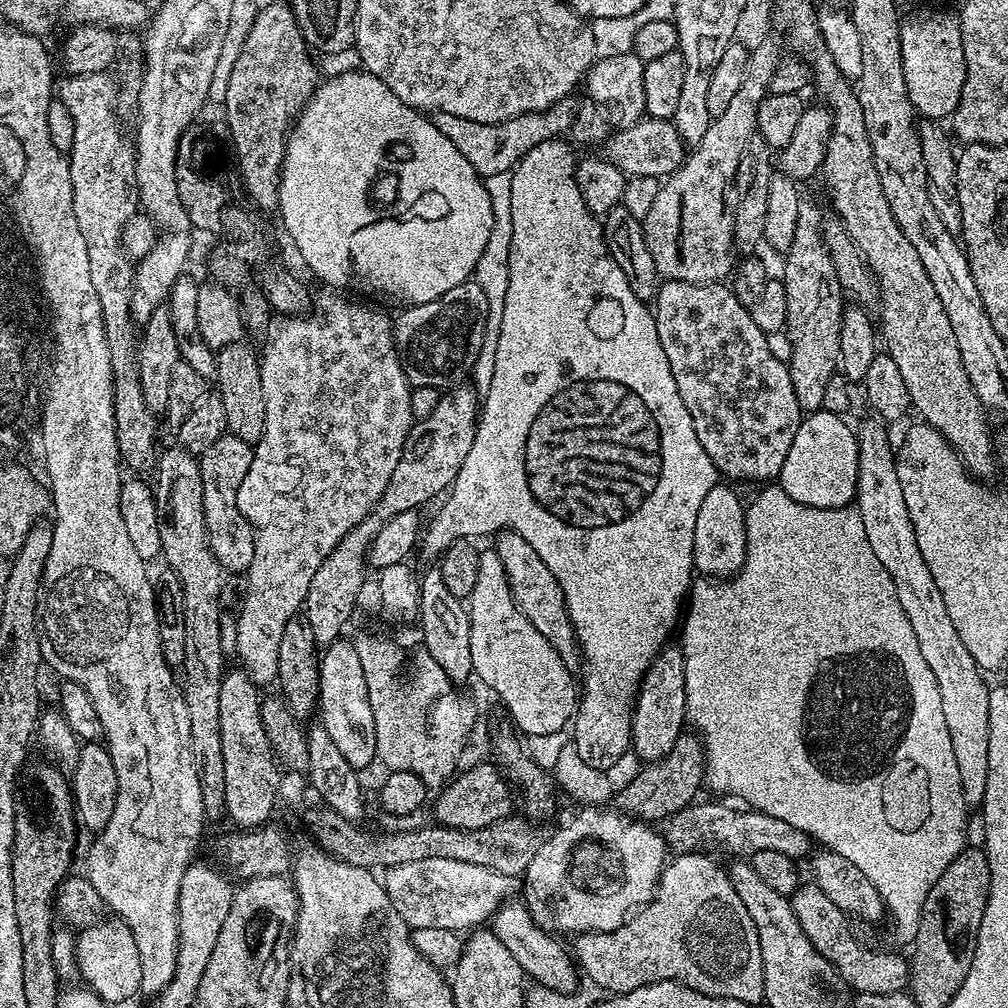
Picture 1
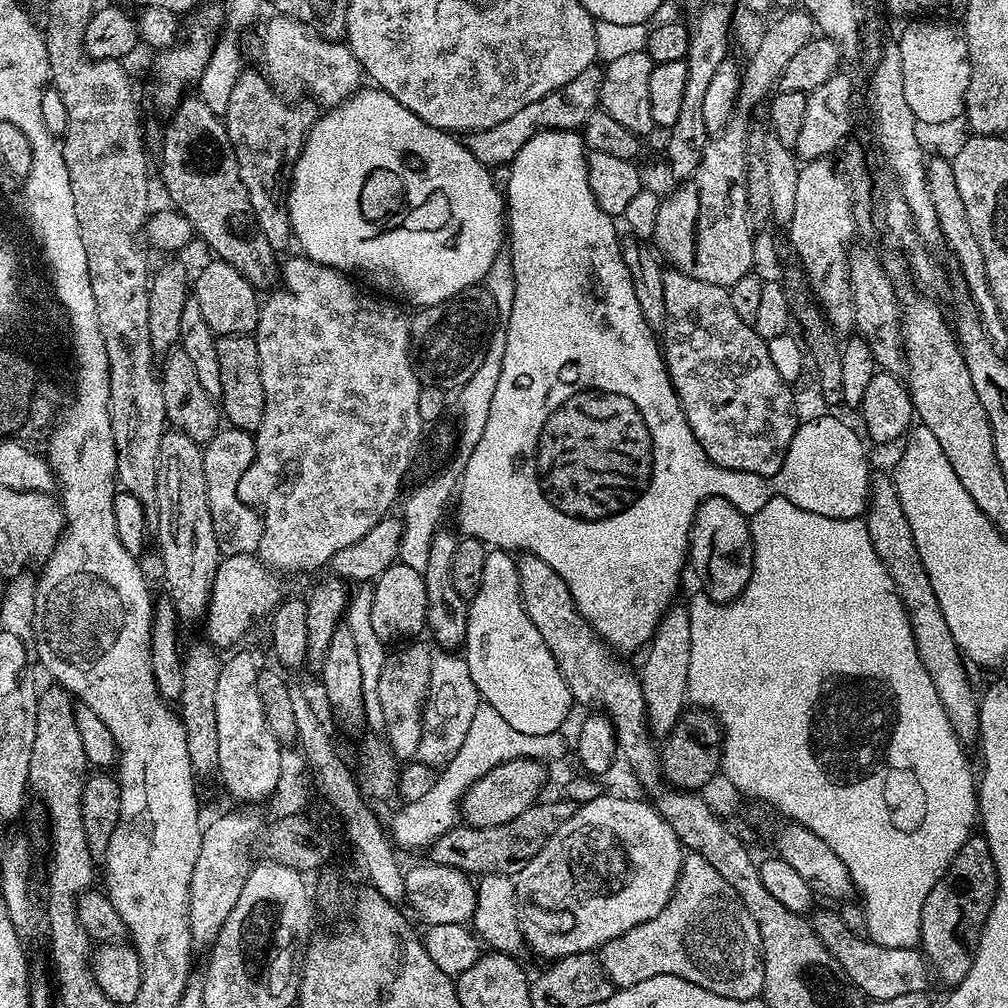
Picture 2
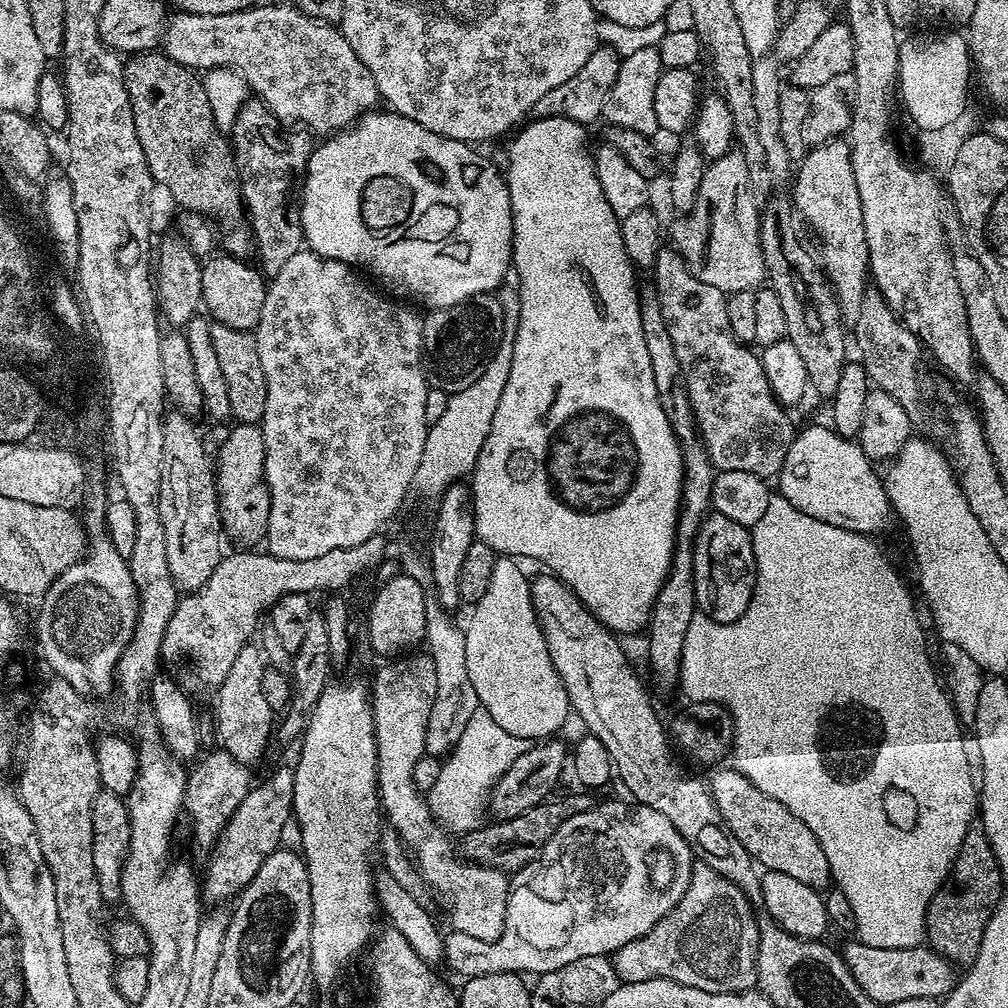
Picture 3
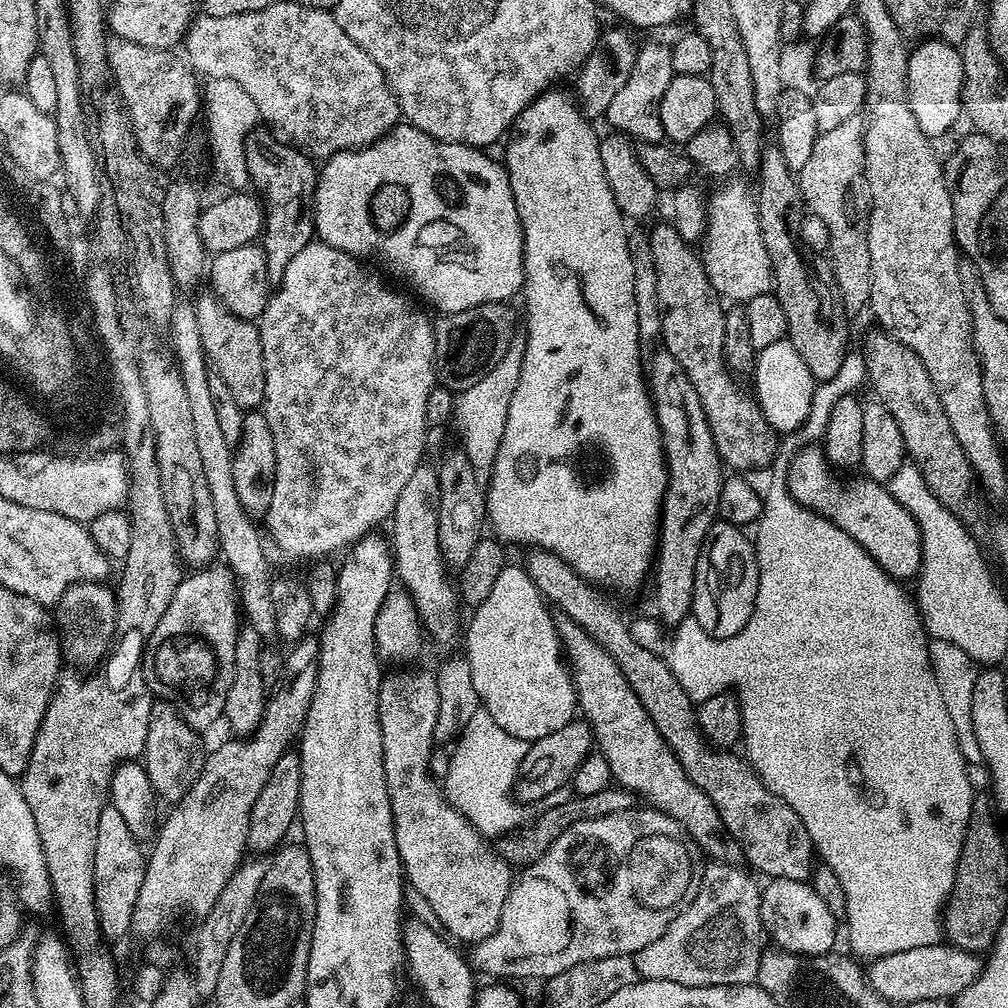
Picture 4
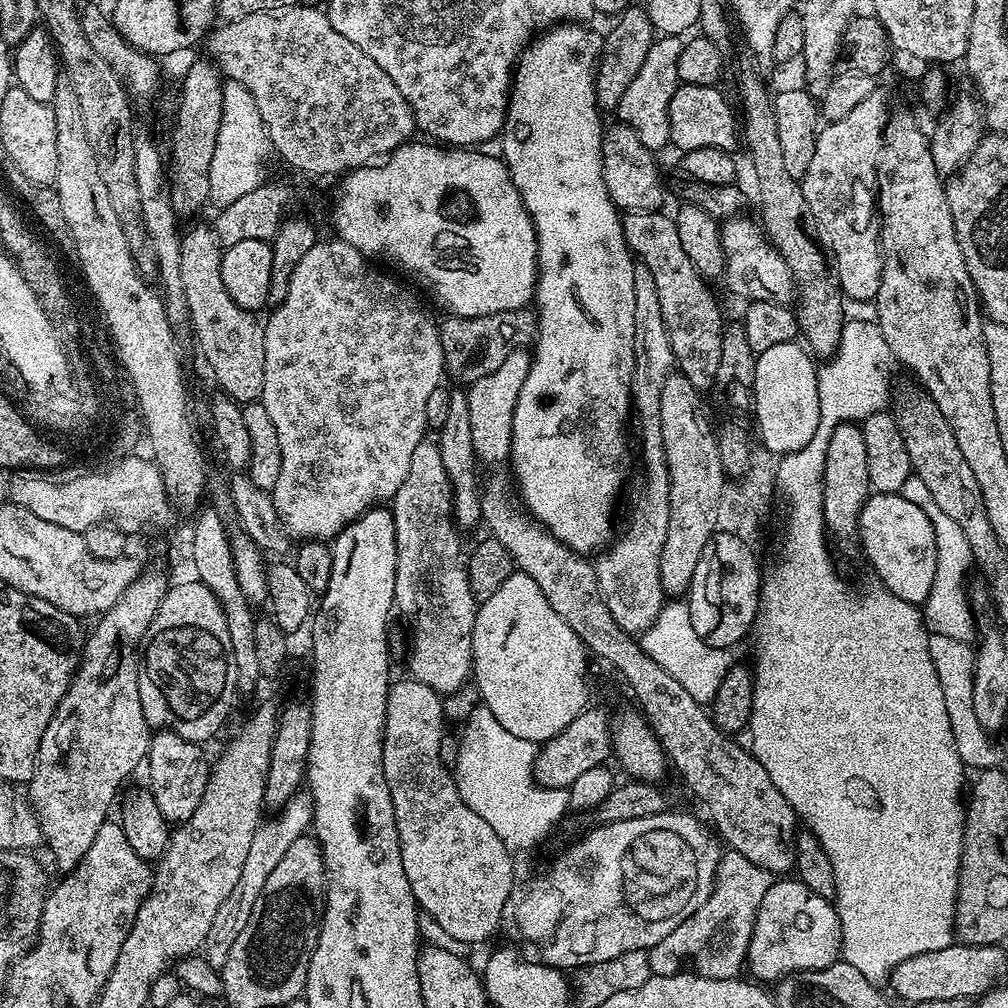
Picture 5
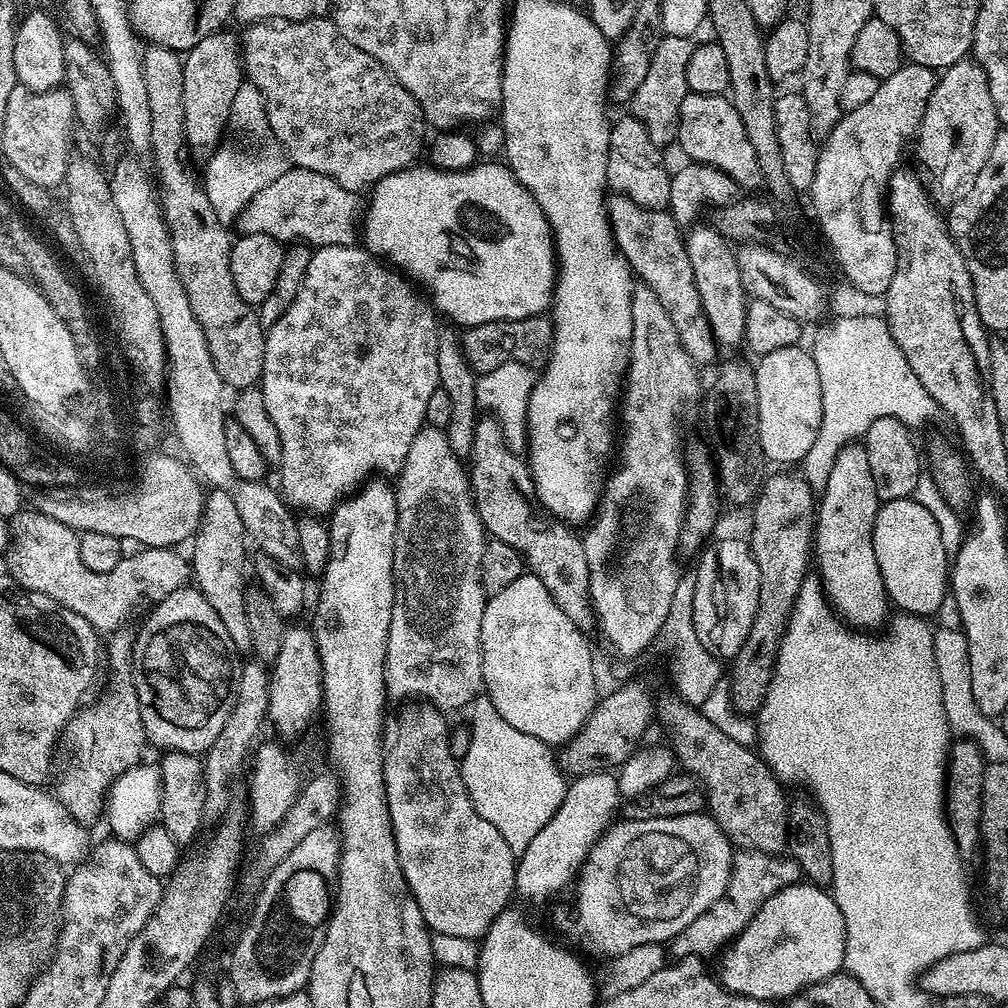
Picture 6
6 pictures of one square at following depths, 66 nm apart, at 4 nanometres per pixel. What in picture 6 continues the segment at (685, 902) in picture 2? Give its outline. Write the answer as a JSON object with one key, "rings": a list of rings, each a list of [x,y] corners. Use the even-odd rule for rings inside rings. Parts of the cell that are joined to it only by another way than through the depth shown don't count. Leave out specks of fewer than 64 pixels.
{"rings":[[[733,851],[732,877],[722,898],[718,898],[718,902],[714,902],[714,906],[710,906],[706,914],[698,914],[698,918],[694,918],[694,922],[690,922],[686,930],[682,930],[672,939],[671,955],[673,952],[673,957],[676,958],[682,956],[709,958],[708,956],[714,955],[716,951],[717,955],[735,940],[736,935],[750,922],[750,918],[758,914],[762,902],[766,902],[786,886],[801,883],[801,880],[800,868],[787,855],[770,856],[761,852]]]}

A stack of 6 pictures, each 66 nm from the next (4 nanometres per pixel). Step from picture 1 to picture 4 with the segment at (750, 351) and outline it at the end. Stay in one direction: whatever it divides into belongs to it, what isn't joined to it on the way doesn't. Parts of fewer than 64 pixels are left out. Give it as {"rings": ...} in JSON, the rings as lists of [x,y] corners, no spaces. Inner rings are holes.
{"rings":[[[656,228],[647,233],[650,244],[650,251],[654,256],[654,268],[657,271],[657,302],[659,304],[660,313],[660,335],[662,337],[663,347],[670,354],[674,354],[674,358],[678,358],[678,362],[682,362],[682,366],[686,370],[686,374],[690,378],[690,382],[694,382],[694,390],[698,390],[698,398],[702,398],[702,410],[706,410],[706,418],[710,422],[710,434],[714,434],[714,446],[720,455],[721,464],[727,466],[729,469],[737,468],[737,473],[748,474],[751,468],[764,468],[771,462],[775,456],[778,456],[778,433],[772,429],[770,422],[766,422],[766,418],[760,409],[760,403],[756,400],[755,395],[751,391],[748,392],[739,384],[737,377],[734,375],[728,363],[724,361],[724,314],[726,311],[725,305],[722,303],[722,297],[716,293],[716,288],[710,282],[710,278],[704,269],[704,261],[700,259],[697,249],[691,244],[687,244],[683,238],[675,230],[667,230],[663,232],[662,229]]]}

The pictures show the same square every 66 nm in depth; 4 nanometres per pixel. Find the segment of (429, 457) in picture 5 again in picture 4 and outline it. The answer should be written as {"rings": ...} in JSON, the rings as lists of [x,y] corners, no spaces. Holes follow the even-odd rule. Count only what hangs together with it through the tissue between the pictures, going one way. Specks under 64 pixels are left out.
{"rings":[[[422,466],[414,470],[410,482],[406,482],[402,494],[398,494],[398,506],[390,517],[392,524],[392,536],[390,535],[390,551],[394,557],[394,572],[407,593],[412,596],[413,604],[417,608],[419,620],[423,624],[423,631],[433,636],[440,644],[448,644],[456,636],[456,631],[461,631],[460,608],[462,601],[458,595],[455,583],[448,581],[450,575],[442,558],[442,550],[438,546],[438,510],[440,509],[440,478],[435,467]]]}

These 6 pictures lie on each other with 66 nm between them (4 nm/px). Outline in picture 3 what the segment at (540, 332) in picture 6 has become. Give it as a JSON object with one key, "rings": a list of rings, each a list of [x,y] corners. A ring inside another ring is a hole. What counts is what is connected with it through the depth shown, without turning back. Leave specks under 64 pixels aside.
{"rings":[[[492,294],[472,296],[449,308],[433,308],[427,313],[428,317],[423,317],[422,363],[431,387],[451,394],[466,390],[466,386],[474,386],[474,382],[478,382],[478,374],[482,374],[484,361],[499,346],[506,323],[504,308],[496,298]]]}

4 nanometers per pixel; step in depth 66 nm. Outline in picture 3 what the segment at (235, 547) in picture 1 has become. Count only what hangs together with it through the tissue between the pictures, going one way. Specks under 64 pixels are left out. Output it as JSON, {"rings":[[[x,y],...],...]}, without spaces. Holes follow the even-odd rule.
{"rings":[[[233,423],[228,437],[220,444],[220,453],[214,456],[216,494],[220,502],[220,522],[223,531],[240,546],[256,546],[268,534],[270,522],[270,490],[264,481],[266,446],[259,424]]]}

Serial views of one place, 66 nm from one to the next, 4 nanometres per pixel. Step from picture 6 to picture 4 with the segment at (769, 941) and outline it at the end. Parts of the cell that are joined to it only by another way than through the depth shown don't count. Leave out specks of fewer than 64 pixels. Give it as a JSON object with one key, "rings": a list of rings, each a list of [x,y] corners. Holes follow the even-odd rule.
{"rings":[[[781,876],[769,879],[763,885],[760,894],[760,922],[763,931],[773,940],[777,949],[792,952],[795,956],[827,956],[833,951],[836,944],[836,924],[838,918],[830,914],[826,902],[818,898],[818,894],[812,889],[811,883],[803,880],[791,880]]]}

